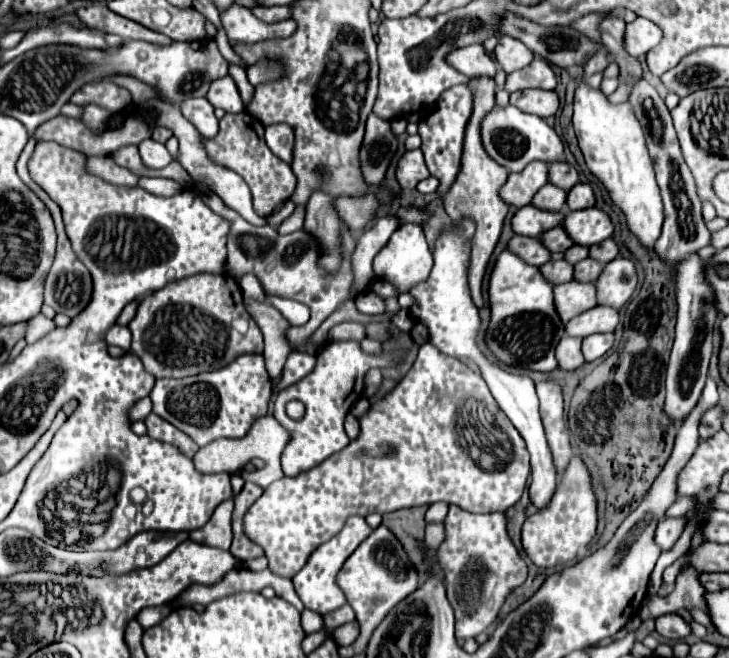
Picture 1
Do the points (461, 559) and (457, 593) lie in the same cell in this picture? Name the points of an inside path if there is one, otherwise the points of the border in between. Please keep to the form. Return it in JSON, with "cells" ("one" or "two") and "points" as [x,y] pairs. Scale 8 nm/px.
{"cells":"one","points":[[457,576]]}

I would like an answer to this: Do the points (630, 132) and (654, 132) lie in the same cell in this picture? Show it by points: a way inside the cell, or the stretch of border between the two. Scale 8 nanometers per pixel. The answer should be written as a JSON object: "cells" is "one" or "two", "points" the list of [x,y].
{"cells":"two","points":[[627,102],[633,107],[636,119],[638,119],[642,126],[646,149],[649,151],[650,159],[654,166],[656,183],[659,187]]}

